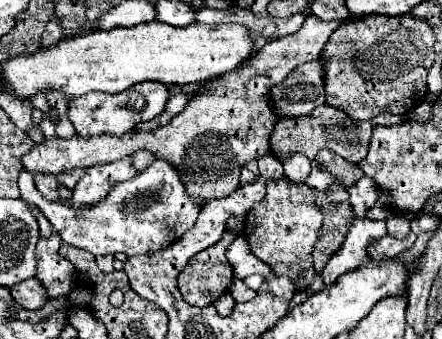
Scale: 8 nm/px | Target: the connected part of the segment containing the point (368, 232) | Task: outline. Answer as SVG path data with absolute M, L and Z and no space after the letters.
M355 220L349 228L349 234L343 242L343 246L329 258L329 262L325 264L321 278L325 284L333 284L337 282L337 278L345 272L357 270L361 264L369 264L369 252L367 246L379 238L383 238L387 234L385 222L383 220Z

